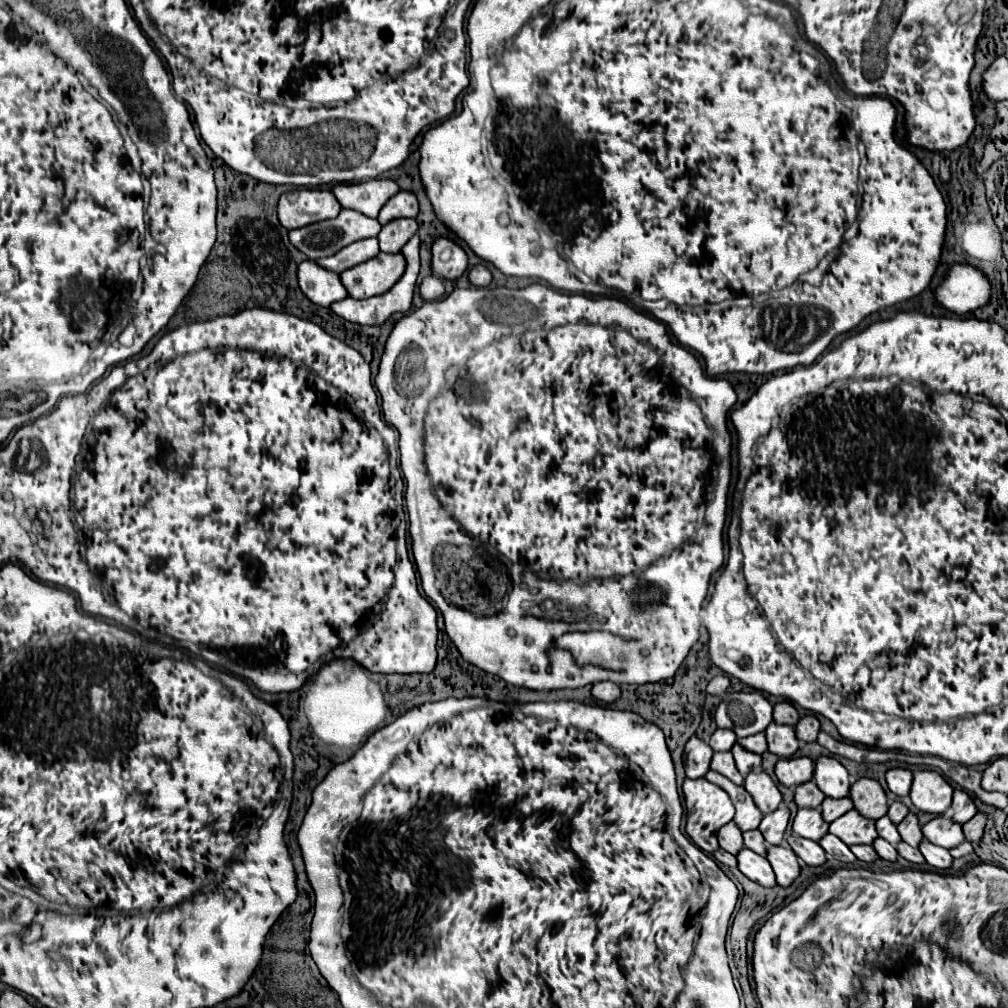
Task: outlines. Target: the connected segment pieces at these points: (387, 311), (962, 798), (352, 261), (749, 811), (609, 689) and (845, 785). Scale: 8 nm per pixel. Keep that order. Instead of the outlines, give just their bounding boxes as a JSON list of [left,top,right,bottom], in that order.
[[331,234,419,326],[951,788,977,824],[317,238,381,274],[705,770,763,830],[591,682,621,704],[813,756,849,798]]

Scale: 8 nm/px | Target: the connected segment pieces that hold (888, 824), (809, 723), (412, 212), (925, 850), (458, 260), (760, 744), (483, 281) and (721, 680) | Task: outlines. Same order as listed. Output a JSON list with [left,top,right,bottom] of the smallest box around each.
[[877,816,901,846],[795,714,819,742],[377,190,419,224],[919,840,953,870],[431,236,469,280],[737,734,767,754],[469,264,493,288],[707,676,729,696]]

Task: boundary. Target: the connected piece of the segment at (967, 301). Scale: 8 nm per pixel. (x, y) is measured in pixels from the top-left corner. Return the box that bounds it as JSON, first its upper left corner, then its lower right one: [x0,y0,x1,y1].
[935,264,991,314]

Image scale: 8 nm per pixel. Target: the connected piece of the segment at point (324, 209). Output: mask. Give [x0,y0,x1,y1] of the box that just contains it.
[277,188,341,230]

